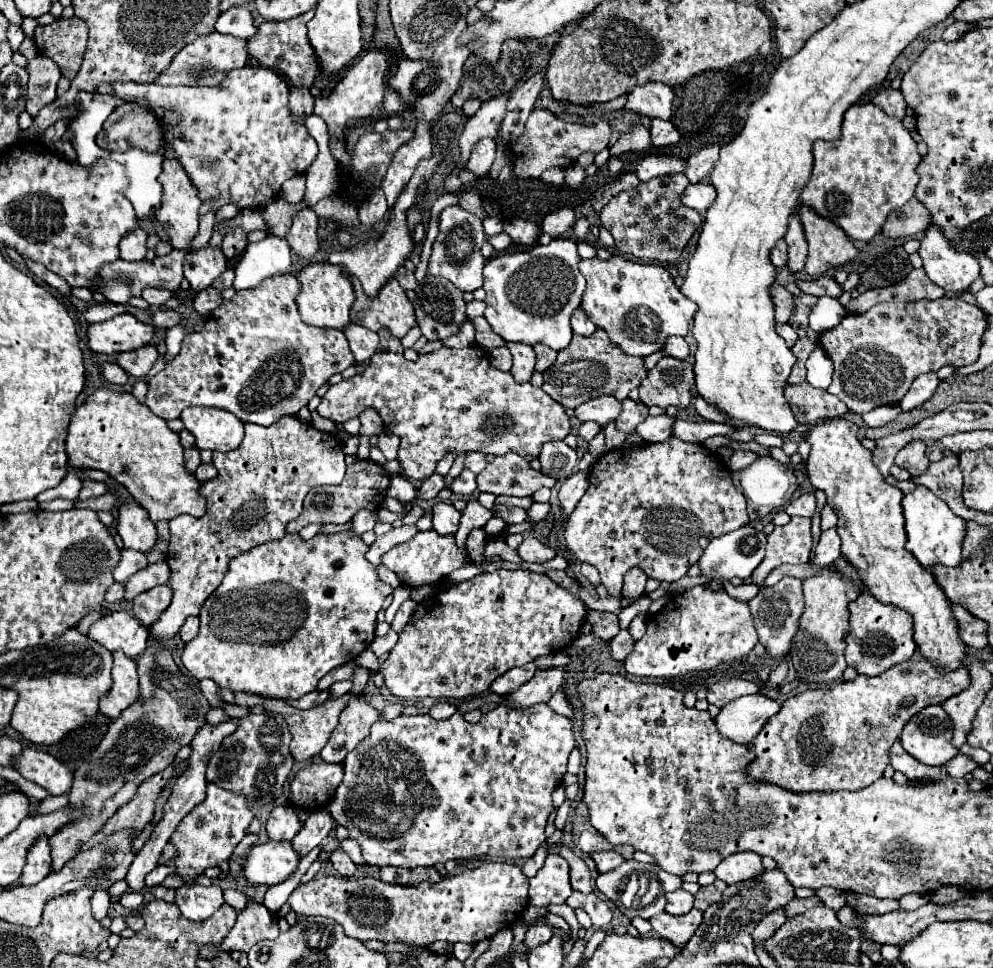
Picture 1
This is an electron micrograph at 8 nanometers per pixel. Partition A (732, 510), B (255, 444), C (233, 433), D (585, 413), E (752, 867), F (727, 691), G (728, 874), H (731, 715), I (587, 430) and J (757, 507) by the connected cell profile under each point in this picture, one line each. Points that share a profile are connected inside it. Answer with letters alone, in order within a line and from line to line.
A
B
C
D
E G
F
H
I
J

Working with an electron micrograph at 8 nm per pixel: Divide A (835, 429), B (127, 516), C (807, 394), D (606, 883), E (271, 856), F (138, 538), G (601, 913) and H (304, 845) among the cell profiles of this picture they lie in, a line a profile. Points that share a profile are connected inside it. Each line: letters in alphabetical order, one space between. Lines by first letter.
A
B F
C
D
E
G
H

